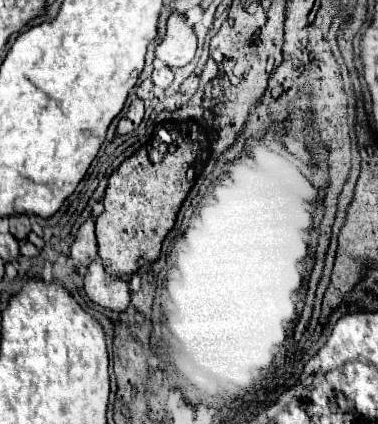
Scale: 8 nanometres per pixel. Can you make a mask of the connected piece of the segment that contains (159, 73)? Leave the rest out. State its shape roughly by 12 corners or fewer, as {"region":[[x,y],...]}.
{"region":[[165,65],[153,69],[155,87],[167,89],[173,81],[173,71]]}

